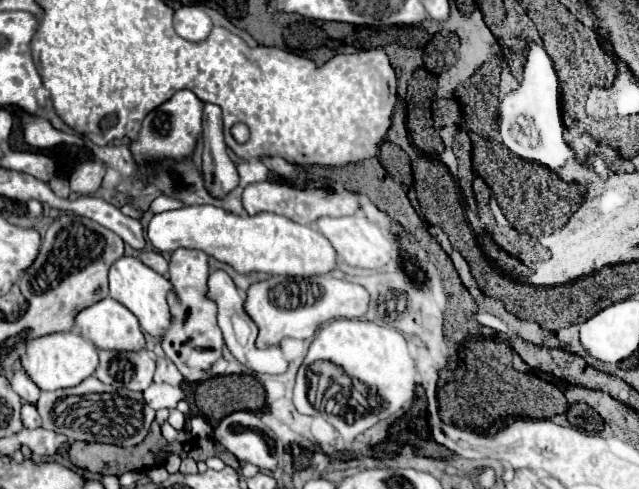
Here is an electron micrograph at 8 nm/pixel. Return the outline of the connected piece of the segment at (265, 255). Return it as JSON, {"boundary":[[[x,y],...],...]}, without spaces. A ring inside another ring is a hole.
{"boundary":[[[184,206],[154,214],[146,226],[146,240],[158,252],[174,252],[178,248],[202,250],[208,256],[230,264],[240,274],[264,272],[272,276],[314,276],[328,274],[336,268],[336,252],[316,228],[296,224],[270,212],[242,218],[218,206]]]}

